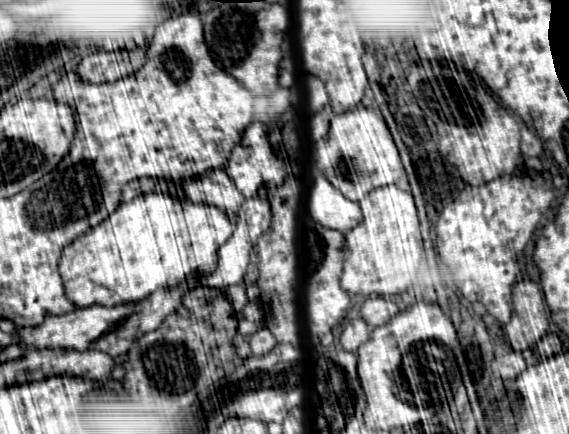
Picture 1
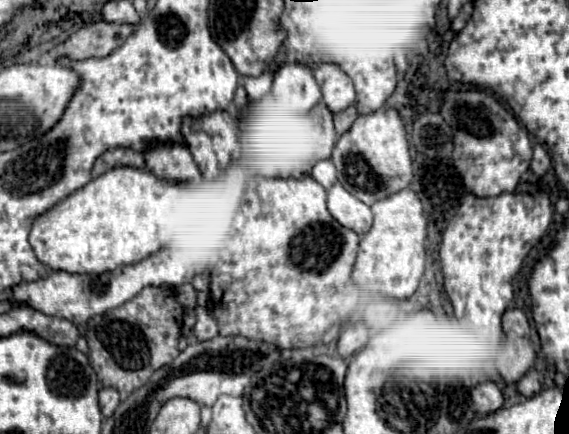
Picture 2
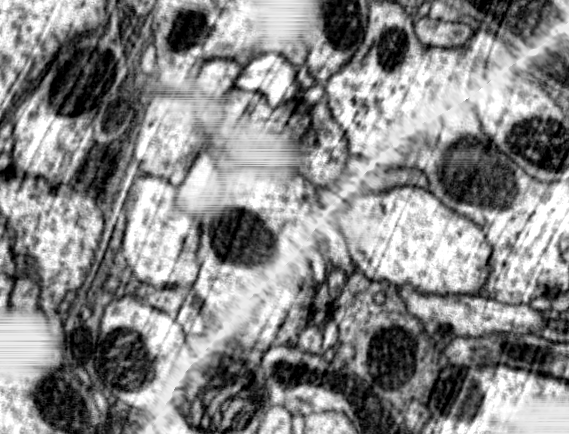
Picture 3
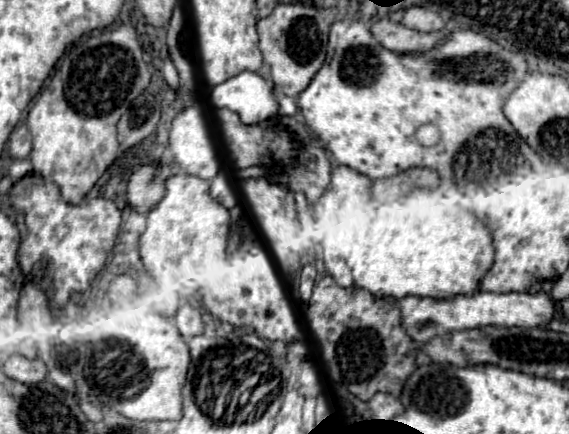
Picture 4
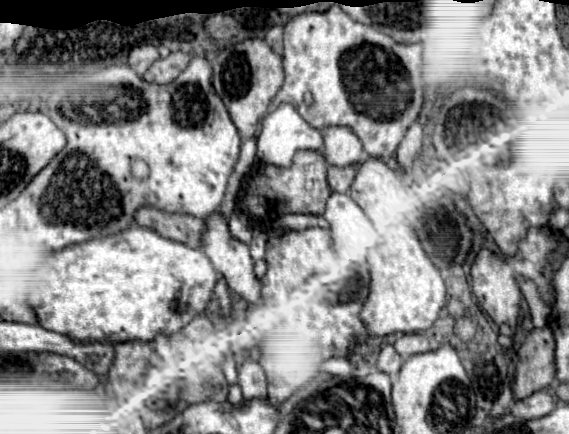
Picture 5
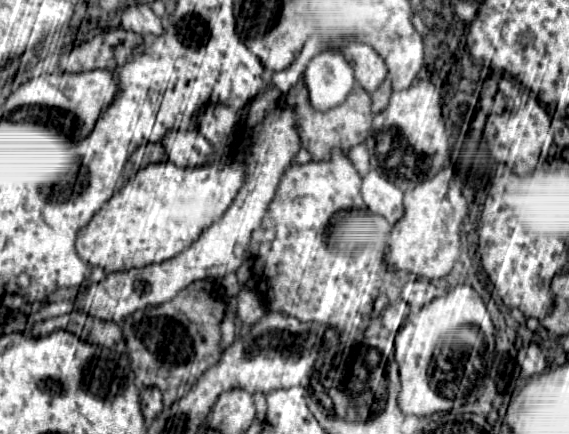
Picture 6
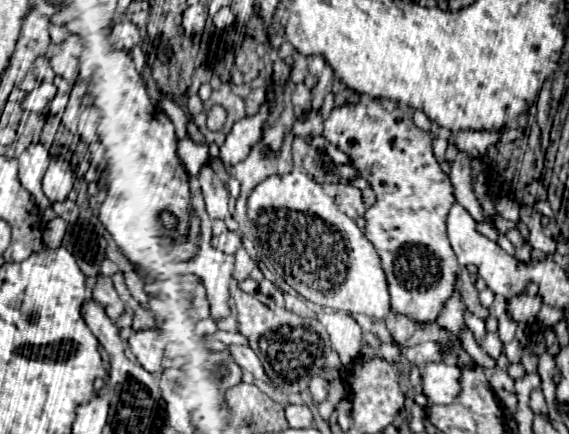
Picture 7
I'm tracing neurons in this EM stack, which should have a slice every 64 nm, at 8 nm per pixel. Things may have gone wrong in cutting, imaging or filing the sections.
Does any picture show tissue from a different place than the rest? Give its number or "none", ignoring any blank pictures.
7

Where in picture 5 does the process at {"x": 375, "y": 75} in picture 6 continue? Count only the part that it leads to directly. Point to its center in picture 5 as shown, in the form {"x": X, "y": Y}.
{"x": 340, "y": 148}

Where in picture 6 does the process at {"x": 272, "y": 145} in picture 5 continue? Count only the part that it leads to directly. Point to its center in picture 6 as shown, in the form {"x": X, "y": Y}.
{"x": 329, "y": 78}

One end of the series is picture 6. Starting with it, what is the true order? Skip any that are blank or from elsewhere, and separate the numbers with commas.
6, 2, 1, 3, 4, 5

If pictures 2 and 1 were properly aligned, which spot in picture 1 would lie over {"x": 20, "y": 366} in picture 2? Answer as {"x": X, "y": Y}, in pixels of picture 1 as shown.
{"x": 53, "y": 401}

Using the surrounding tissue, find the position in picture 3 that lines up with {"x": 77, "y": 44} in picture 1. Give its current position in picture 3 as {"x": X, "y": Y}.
{"x": 479, "y": 11}

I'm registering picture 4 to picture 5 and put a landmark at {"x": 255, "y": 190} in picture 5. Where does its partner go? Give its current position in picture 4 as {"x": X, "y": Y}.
{"x": 293, "y": 149}

